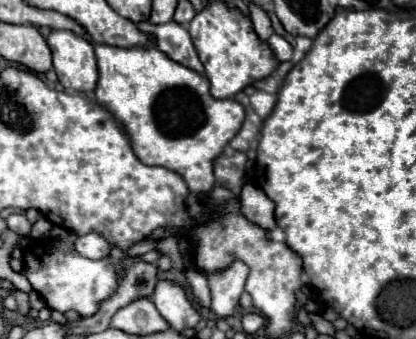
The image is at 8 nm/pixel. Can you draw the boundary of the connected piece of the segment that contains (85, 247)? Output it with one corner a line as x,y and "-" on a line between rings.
86,234
86,236
80,236
76,242
74,242
74,248
80,256
86,256
86,258
92,258
92,260
102,260
110,254
110,246
104,238
100,238
98,234

